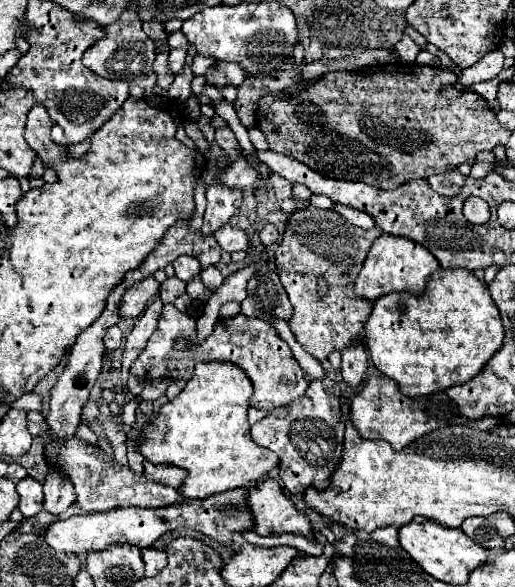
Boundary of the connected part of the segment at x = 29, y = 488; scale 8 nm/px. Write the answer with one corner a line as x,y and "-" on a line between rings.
26,476
24,480
20,480
16,486
16,492
20,494
20,506
18,508
24,514
24,518
36,516
42,510
42,502
44,502
42,484
36,478

